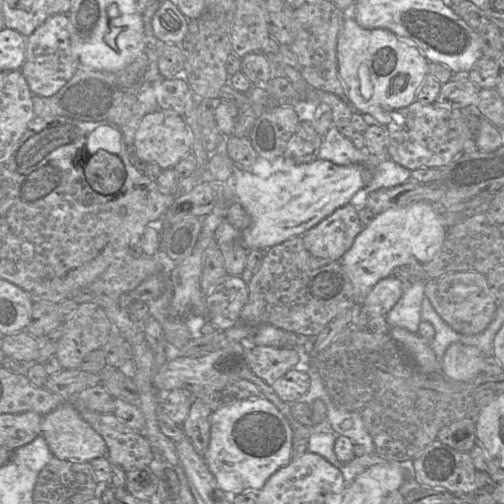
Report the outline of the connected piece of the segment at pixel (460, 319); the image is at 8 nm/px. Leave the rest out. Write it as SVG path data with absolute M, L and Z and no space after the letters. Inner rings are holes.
M453 272L426 282L425 295L436 312L457 332L474 335L484 331L499 308L488 285L487 277L479 272Z

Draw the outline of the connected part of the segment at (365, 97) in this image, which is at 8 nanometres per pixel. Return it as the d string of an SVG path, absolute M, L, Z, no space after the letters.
M353 11L344 13L344 21L337 41L338 75L344 90L351 101L352 111L363 115L369 125L384 124L391 121L396 110L409 106L416 100L417 91L428 73L429 62L420 51L406 43L387 29L365 29L357 24Z

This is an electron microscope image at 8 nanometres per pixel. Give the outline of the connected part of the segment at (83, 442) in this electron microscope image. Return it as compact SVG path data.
M63 404L43 416L41 435L51 453L61 460L90 462L107 455L107 446L101 435L81 416L71 404Z

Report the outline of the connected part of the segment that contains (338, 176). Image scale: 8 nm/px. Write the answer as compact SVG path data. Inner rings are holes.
M316 159L309 163L284 165L269 177L260 177L239 166L233 168L232 190L248 213L251 224L241 231L241 242L248 249L268 248L292 237L302 236L337 208L350 203L368 181L369 172L361 165L338 165Z

